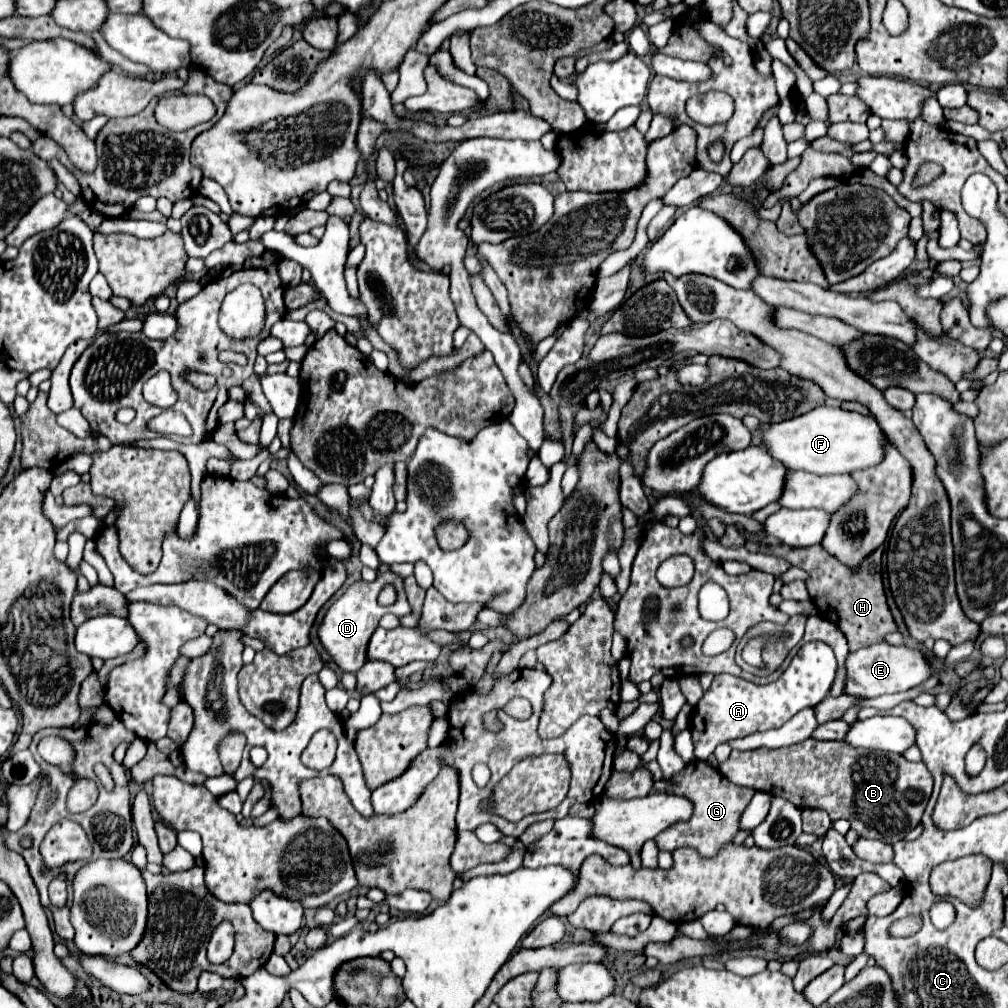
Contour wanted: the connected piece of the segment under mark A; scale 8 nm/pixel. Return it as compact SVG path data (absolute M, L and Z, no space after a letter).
M808 642L804 644L784 674L772 682L758 686L744 678L732 674L716 674L712 686L698 700L696 710L690 716L690 732L694 742L694 754L698 760L708 760L714 748L722 742L744 738L754 732L766 732L772 728L780 728L802 708L812 708L822 702L836 676L836 656L832 648L824 642Z

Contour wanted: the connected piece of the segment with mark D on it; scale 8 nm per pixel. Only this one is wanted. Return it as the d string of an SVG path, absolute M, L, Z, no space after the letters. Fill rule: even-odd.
M386 572L386 574L380 574L374 582L364 582L364 580L358 580L354 584L348 586L348 590L328 608L320 628L318 628L318 638L322 642L322 646L326 648L326 652L330 654L330 658L336 662L336 666L344 672L356 672L368 658L366 658L366 648L368 648L368 640L372 636L372 632L378 628L378 622L384 614L396 614L396 616L406 616L410 614L410 604L406 600L406 592L404 592L404 584L402 584L402 578L392 574L392 572ZM384 586L394 586L396 588L396 602L390 604L390 606L382 606L378 604L378 594Z

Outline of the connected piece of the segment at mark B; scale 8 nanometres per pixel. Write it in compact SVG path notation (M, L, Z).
M802 740L798 744L786 748L758 748L748 752L732 750L730 758L718 764L720 772L738 786L746 786L752 790L762 790L772 796L782 796L796 804L798 808L820 808L830 814L832 820L844 818L862 838L876 838L888 844L894 844L906 836L912 828L920 824L922 812L928 804L932 794L932 776L922 762L908 762L904 756L896 756L894 752L880 752L880 750L866 750L854 748L846 742L818 742L818 740Z

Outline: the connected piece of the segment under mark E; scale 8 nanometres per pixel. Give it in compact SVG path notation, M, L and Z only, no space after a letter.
M886 642L864 646L856 652L850 652L844 666L846 666L844 694L856 698L874 698L882 694L904 692L914 686L920 686L932 676L930 658L926 658L920 650L912 650L906 646L890 646Z

